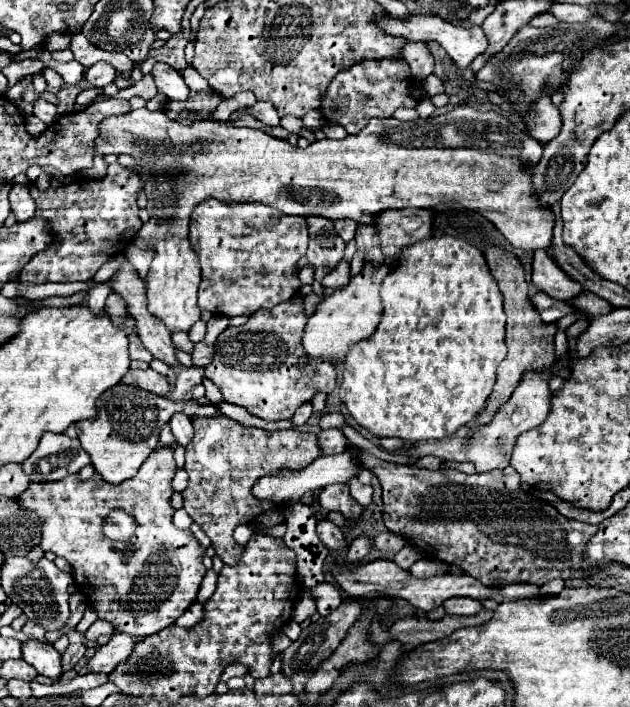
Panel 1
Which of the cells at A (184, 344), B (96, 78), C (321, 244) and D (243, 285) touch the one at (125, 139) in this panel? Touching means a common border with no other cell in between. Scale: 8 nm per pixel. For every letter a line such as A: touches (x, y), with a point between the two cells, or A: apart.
A: touches (179, 330)
B: apart
C: touches (320, 215)
D: touches (227, 203)

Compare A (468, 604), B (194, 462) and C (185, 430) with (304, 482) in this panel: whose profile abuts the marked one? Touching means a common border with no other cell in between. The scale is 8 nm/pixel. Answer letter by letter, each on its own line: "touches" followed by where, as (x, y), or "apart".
A: apart
B: touches (275, 474)
C: apart

